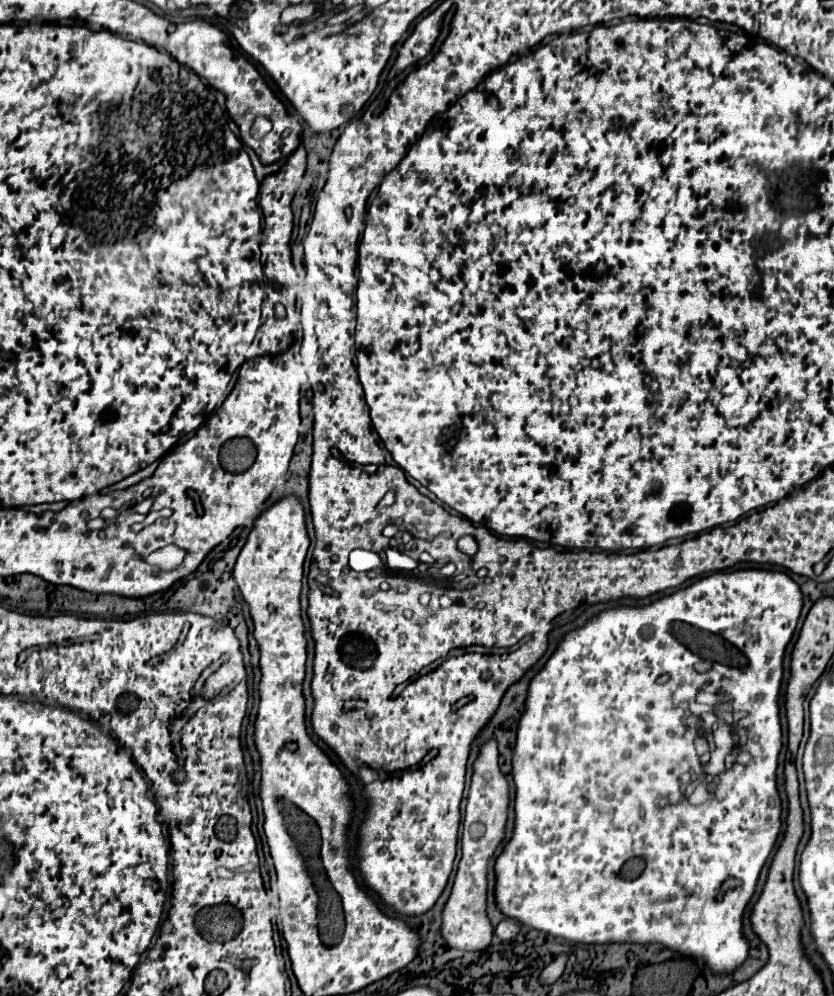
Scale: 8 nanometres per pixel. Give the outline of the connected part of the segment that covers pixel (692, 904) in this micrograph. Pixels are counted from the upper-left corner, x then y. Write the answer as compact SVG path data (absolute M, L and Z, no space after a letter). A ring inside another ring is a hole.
M747 568L747 572L743 572L743 570L715 572L705 578L699 578L697 582L693 582L687 588L681 588L681 590L667 594L651 604L645 604L645 614L641 612L643 606L615 606L615 608L599 612L597 616L587 620L581 628L567 632L559 640L553 656L545 662L545 666L529 682L527 704L525 704L525 710L519 720L517 742L515 742L515 750L513 750L513 770L511 770L513 782L515 782L515 826L513 826L511 840L505 844L503 852L495 860L495 902L497 902L497 908L507 918L513 918L523 926L529 926L529 928L545 932L549 936L567 940L571 944L613 944L613 942L617 942L617 944L663 944L669 950L679 952L683 956L701 958L705 962L705 966L715 974L731 974L733 970L737 970L749 958L749 942L752 947L756 948L757 936L752 932L750 915L766 883L772 860L771 852L777 844L777 836L781 838L781 834L784 833L784 823L786 823L788 812L788 799L784 790L783 776L788 751L785 693L790 678L791 653L812 604L809 598L806 598L803 604L801 588L789 574L775 572L775 570ZM699 662L707 662L711 666L711 670L699 672L695 668ZM701 690L729 692L729 700L733 702L733 710L735 712L739 712L739 710L749 712L749 716L745 718L747 728L751 730L747 746L749 746L755 762L747 764L747 766L735 764L733 778L725 778L725 782L719 784L719 788L715 792L715 800L693 806L685 798L691 796L689 786L697 786L699 782L705 780L705 770L703 770L701 756L695 750L697 730L689 728L689 714L687 714L685 706L689 704L689 696L697 696L697 692L701 692Z

